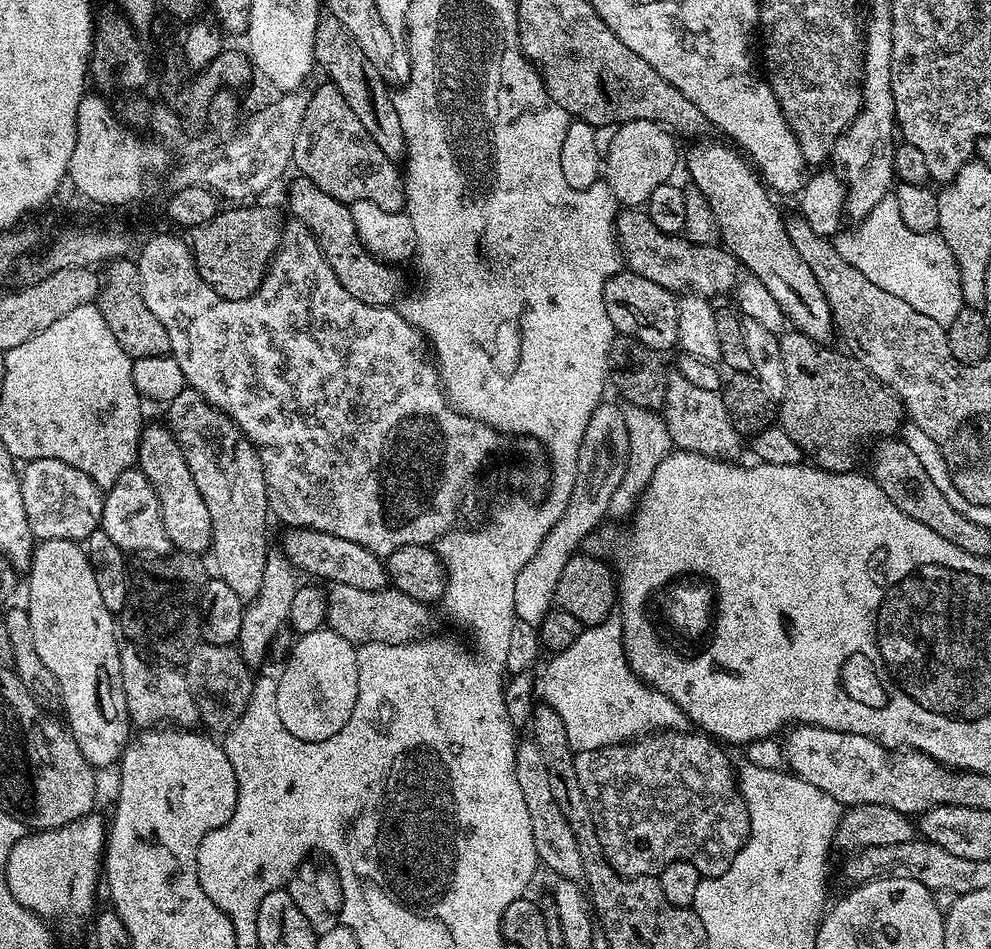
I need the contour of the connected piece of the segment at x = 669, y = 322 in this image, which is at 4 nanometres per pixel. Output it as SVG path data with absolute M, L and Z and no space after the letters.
M621 270L606 282L604 301L606 314L610 314L610 322L619 335L634 338L661 354L667 353L667 348L677 347L677 297L668 289L658 286L658 282L650 282L650 278L642 278L633 272Z

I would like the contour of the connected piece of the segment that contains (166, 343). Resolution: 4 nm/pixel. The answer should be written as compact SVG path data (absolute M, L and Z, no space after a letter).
M115 259L103 269L98 297L102 318L110 326L110 331L117 338L119 345L131 357L167 356L172 350L170 334L166 334L166 326L162 326L162 322L158 322L158 318L150 311L150 306L146 306L137 261L128 259Z

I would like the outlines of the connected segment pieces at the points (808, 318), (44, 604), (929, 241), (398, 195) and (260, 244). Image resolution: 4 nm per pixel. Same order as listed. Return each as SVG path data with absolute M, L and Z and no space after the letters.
M700 144L688 152L688 176L692 179L689 180L691 187L698 189L702 198L706 198L710 210L714 210L714 218L718 222L723 247L727 248L743 267L745 264L748 267L745 269L756 276L758 282L762 282L762 286L766 286L774 302L778 302L785 321L795 331L821 342L831 341L832 332L834 336L834 321L832 307L828 305L826 294L818 286L810 266L802 262L802 254L794 250L790 242L788 224L780 217L775 202L771 200L773 197L763 179L758 175L757 169L735 147L727 147L722 144Z
M42 540L32 549L32 565L26 573L28 579L28 601L26 607L30 618L30 631L34 633L34 646L42 662L57 680L59 703L68 715L67 727L72 733L78 750L93 769L101 770L107 764L115 765L124 753L130 739L130 721L126 694L122 690L120 669L121 645L116 644L114 614L106 610L98 581L88 561L88 553L74 540Z
M892 194L883 196L878 206L874 206L853 228L856 229L849 236L840 234L834 240L838 254L842 254L850 266L870 278L874 286L898 294L902 302L910 302L914 310L934 318L934 322L947 326L958 318L960 309L965 307L960 271L954 262L954 254L950 254L950 246L946 246L939 231L914 234L914 230L902 222L898 202Z
M327 82L321 84L321 88L311 89L312 97L298 136L294 138L292 164L295 171L310 178L318 190L326 190L330 198L338 198L343 204L374 202L374 206L382 206L382 210L405 211L405 177L401 169L399 172L397 163L386 158L378 142L366 134L362 122L358 122L354 110L346 106L346 98L338 94L336 87Z
M228 207L230 208L226 209L225 212L224 209L217 211L215 218L210 222L191 229L187 233L186 243L189 250L192 251L192 257L200 277L222 298L241 300L242 298L250 298L262 286L268 267L271 266L276 251L280 249L286 220L285 217L280 217L280 212L276 208Z

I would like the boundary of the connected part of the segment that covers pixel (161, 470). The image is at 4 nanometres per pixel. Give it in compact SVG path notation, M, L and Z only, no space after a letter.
M149 423L140 436L138 459L140 471L146 474L150 486L154 486L158 494L158 502L162 506L162 522L173 549L193 554L207 553L212 547L210 510L206 510L206 502L202 502L202 494L194 483L194 474L190 474L186 458L171 430L163 423Z

